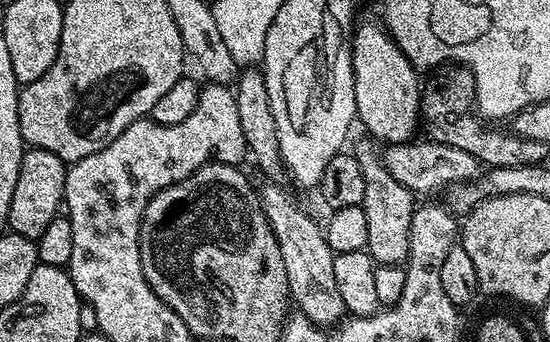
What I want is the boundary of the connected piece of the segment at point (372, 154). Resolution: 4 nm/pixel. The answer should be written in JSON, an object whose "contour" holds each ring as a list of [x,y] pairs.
{"contour":[[[363,138],[356,144],[355,142],[351,144],[350,153],[358,161],[358,166],[362,169],[362,177],[366,177],[366,197],[362,197],[360,202],[366,213],[368,226],[369,238],[366,250],[377,265],[407,264],[410,249],[410,221],[418,206],[417,196],[413,195],[410,189],[406,189],[402,181],[394,181],[394,177],[390,177],[390,169],[386,169],[377,144],[371,138]]]}

